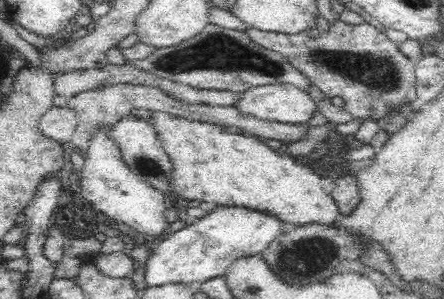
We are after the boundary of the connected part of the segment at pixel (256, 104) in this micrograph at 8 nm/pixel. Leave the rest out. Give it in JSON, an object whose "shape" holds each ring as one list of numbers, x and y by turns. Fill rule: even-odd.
{"shape":[[290,83,251,87,241,92,235,107,246,115,282,123,304,123,319,110,308,92]]}

